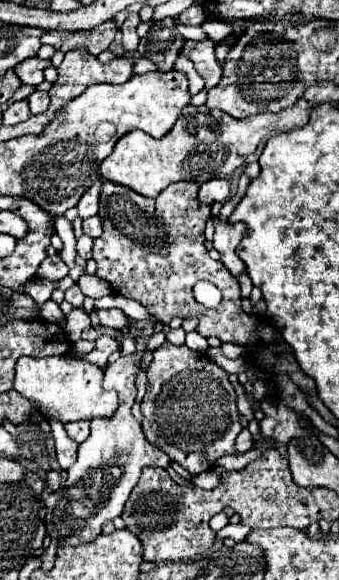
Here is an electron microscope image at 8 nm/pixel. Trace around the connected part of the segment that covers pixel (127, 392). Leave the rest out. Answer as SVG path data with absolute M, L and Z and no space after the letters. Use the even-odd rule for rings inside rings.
M136 322L128 328L138 342L138 352L134 356L118 358L108 364L104 370L104 388L118 392L118 410L116 416L108 420L92 420L92 432L88 440L78 446L78 460L68 468L66 482L56 492L44 490L44 506L46 506L46 530L52 540L58 540L60 546L78 546L80 542L90 542L102 532L102 524L114 520L122 514L122 508L136 486L142 468L166 468L170 466L170 458L160 452L160 448L152 446L140 424L130 414L132 404L136 400L136 366L146 354L146 340L154 332L154 322Z

